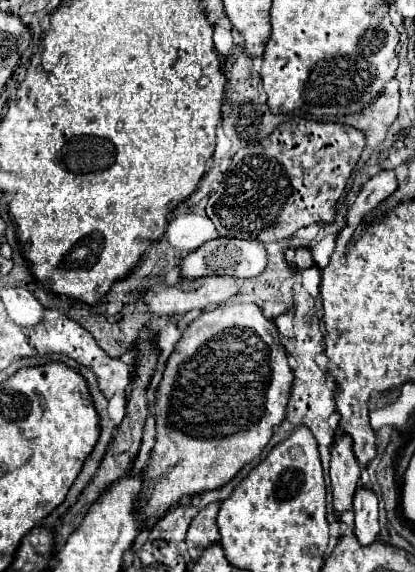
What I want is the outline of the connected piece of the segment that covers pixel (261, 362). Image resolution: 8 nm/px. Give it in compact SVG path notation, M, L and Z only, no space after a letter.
M227 303L213 311L203 311L183 331L183 337L167 359L163 379L157 387L157 443L151 451L137 503L143 519L165 513L171 505L177 505L183 495L205 493L225 485L237 471L261 455L275 427L285 419L293 371L287 363L285 347L275 343L269 327L273 327L271 319L267 319L255 303Z

